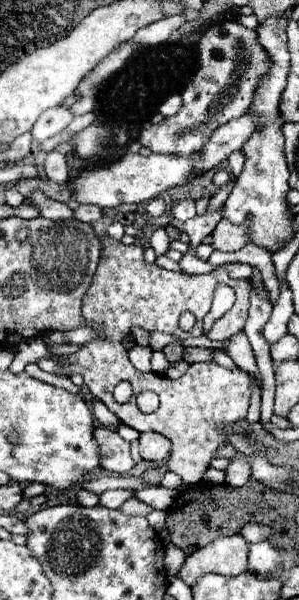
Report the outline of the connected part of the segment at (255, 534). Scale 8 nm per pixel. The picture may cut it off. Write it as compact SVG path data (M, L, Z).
M250 523L250 525L244 525L244 529L240 531L240 535L242 535L246 541L254 543L254 541L262 541L262 539L266 539L268 535L272 535L272 529L270 529L268 525Z

